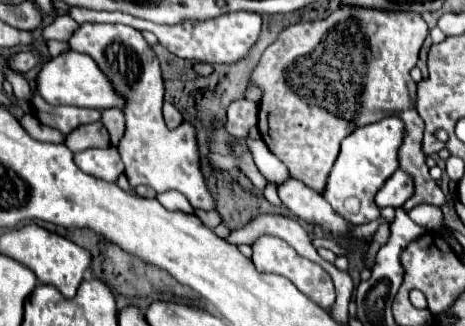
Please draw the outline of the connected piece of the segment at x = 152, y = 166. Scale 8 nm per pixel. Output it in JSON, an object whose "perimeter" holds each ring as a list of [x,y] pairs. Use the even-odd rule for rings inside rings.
{"perimeter":[[[83,23],[75,29],[69,45],[77,53],[87,53],[95,59],[103,73],[111,79],[117,93],[127,99],[123,107],[127,129],[119,143],[119,155],[125,163],[125,175],[131,187],[149,185],[157,193],[169,189],[181,191],[195,209],[213,211],[215,199],[211,197],[205,177],[201,173],[201,155],[197,143],[197,131],[189,121],[183,121],[177,129],[167,129],[161,105],[163,105],[163,79],[159,69],[159,59],[151,45],[143,39],[141,31],[129,25],[103,25],[103,23]]]}

